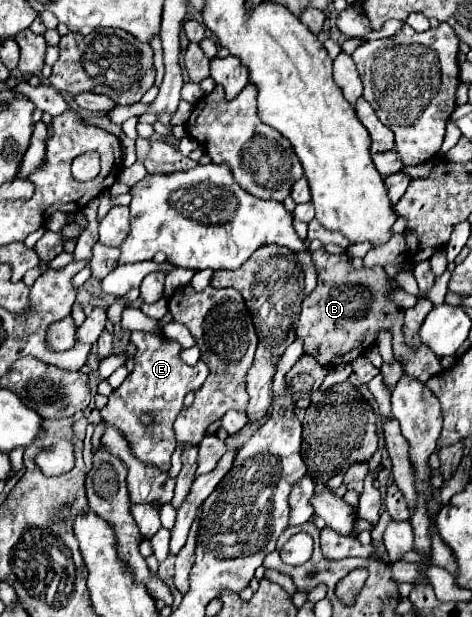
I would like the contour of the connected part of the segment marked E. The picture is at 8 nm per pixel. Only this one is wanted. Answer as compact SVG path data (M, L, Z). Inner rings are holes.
M133 331L131 343L137 347L135 367L129 377L109 395L109 403L101 409L101 417L125 433L125 439L141 461L167 471L171 467L171 455L177 447L173 423L183 409L185 395L201 389L209 369L203 361L199 361L195 367L189 367L179 355L181 345L163 335ZM143 415L151 415L153 423L143 425Z

